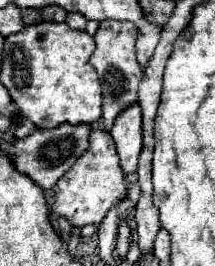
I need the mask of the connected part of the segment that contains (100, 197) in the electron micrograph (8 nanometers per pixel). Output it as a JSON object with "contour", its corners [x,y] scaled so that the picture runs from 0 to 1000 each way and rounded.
{"contour":[[[428,481],[419,496],[419,549],[409,564],[353,602],[353,617],[270,677],[251,699],[260,759],[251,759],[251,812],[298,812],[335,850],[456,850],[493,797],[549,767],[586,729],[577,647],[549,609],[549,571],[530,549],[521,511],[474,481]]]}

